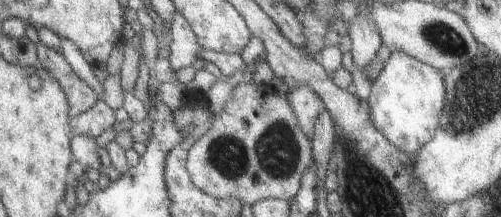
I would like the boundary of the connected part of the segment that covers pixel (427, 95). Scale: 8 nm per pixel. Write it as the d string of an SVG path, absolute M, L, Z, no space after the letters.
M391 50L383 68L375 75L367 98L372 123L402 151L415 153L437 132L445 100L444 73L403 51Z

